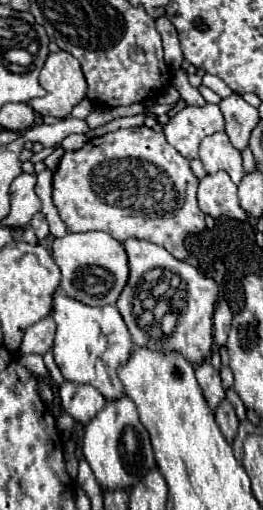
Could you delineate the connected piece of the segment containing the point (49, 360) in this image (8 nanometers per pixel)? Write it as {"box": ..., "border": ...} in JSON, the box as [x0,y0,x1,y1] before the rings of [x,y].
{"box":[43,350,65,384],"border":[[[49,350],[45,356],[43,356],[43,360],[45,360],[45,366],[47,366],[47,370],[49,370],[49,374],[51,374],[51,378],[53,378],[53,382],[55,384],[63,384],[65,382],[65,378],[61,376],[61,372],[59,372],[59,368],[57,368],[57,364],[55,364],[55,360],[53,360],[53,352]]]}

